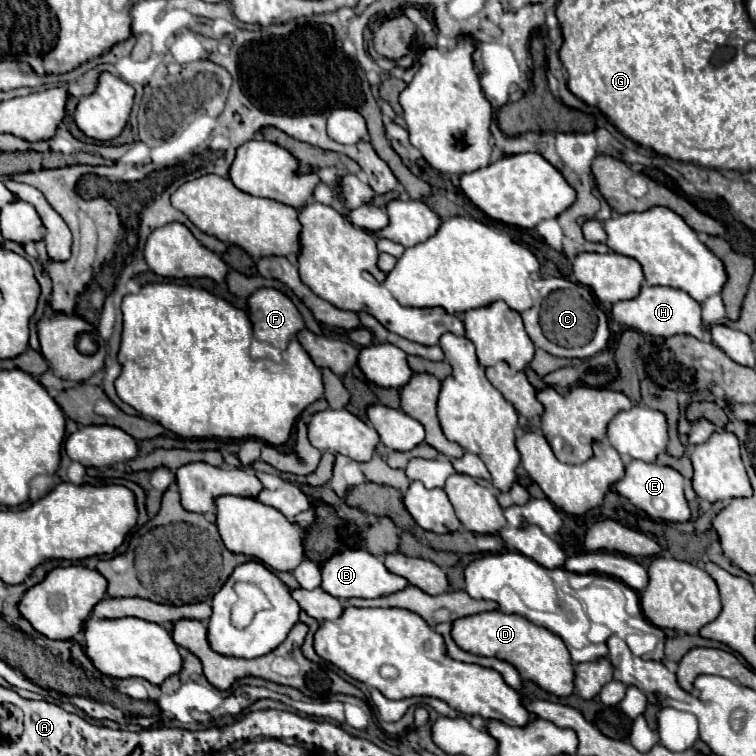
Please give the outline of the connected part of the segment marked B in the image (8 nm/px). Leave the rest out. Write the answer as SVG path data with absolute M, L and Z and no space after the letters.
M344 548L344 552L332 554L324 564L322 564L322 590L336 598L378 598L386 596L398 590L404 590L408 586L408 580L402 576L396 576L386 570L386 566L380 562L380 558L372 556L364 548Z

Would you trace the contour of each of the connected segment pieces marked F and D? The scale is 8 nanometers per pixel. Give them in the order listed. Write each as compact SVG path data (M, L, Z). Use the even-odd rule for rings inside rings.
M258 288L250 294L250 298L248 298L248 318L250 318L252 328L254 328L254 338L266 340L280 350L284 350L288 346L290 338L294 338L304 328L304 320L300 316L298 308L292 304L292 300L286 294L282 294L276 288Z
M498 610L474 614L474 616L464 618L464 624L462 620L454 622L452 638L466 652L472 652L476 656L498 658L498 660L512 664L522 674L522 678L536 682L540 688L544 688L550 694L570 696L574 690L574 676L572 676L574 666L572 666L568 648L562 642L562 638L558 638L556 634L548 632L542 626L528 622L524 616L502 614ZM462 634L466 634L468 638L464 640Z

